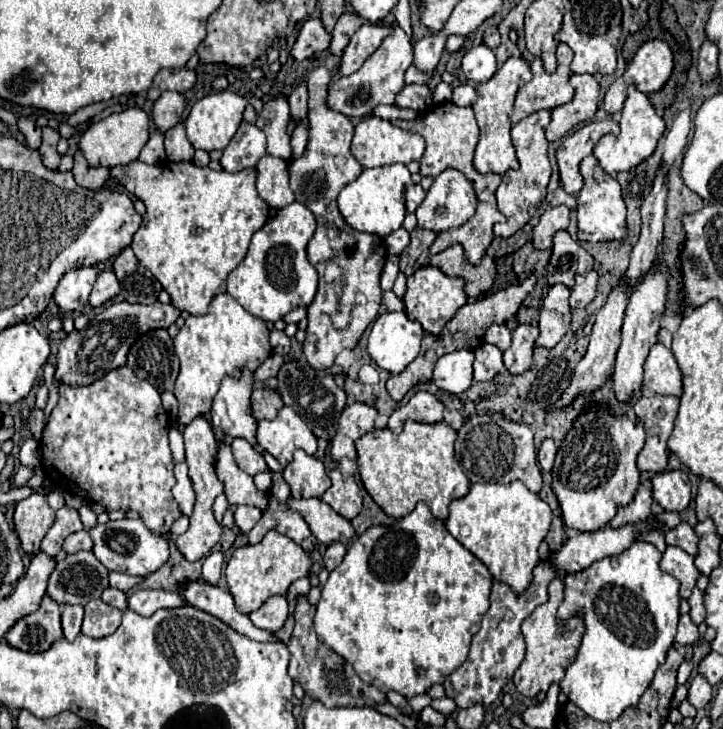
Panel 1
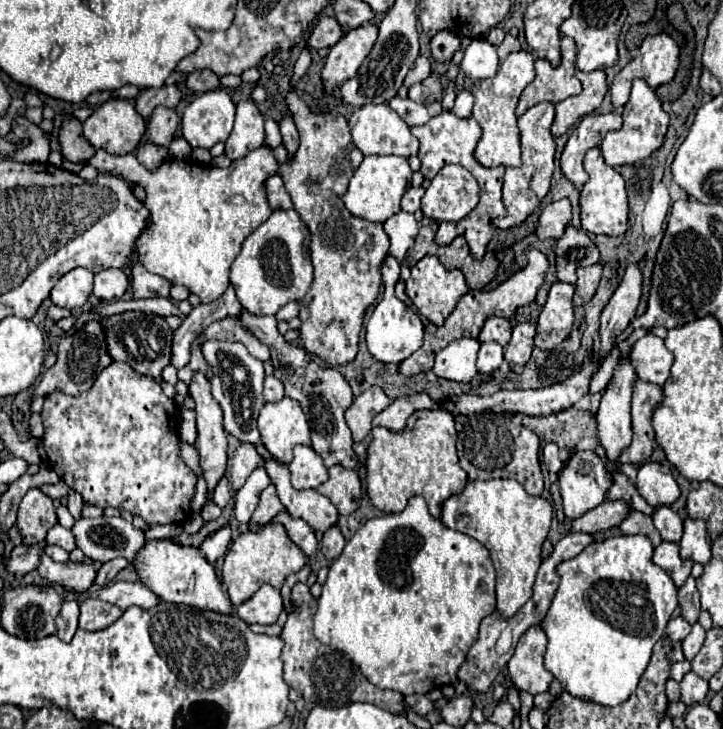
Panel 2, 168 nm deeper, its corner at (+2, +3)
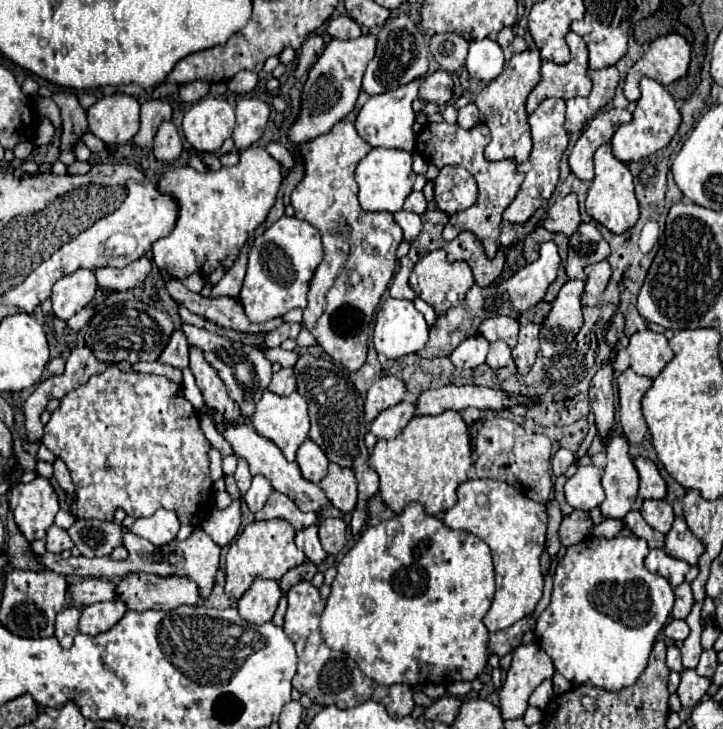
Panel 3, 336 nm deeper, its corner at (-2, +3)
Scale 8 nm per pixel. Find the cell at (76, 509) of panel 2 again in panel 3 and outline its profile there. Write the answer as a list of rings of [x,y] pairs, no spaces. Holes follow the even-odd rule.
[[[56,459],[54,461],[54,479],[66,491],[66,495],[74,495],[74,485],[72,485],[72,479],[70,479],[70,471],[64,465],[62,459]]]

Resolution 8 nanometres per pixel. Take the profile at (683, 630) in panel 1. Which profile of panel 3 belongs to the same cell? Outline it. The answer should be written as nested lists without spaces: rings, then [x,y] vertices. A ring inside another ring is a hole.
[[[672,619],[666,627],[664,627],[664,635],[672,641],[684,641],[688,637],[690,629],[686,625],[686,621],[680,621],[680,619]]]

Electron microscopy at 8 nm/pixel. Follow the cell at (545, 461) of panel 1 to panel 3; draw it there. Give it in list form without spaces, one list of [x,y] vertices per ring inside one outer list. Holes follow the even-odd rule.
[[[558,449],[556,455],[554,455],[554,459],[552,459],[552,471],[554,471],[554,475],[556,475],[556,477],[564,475],[566,469],[568,469],[574,461],[576,461],[574,453],[570,453],[568,449]]]

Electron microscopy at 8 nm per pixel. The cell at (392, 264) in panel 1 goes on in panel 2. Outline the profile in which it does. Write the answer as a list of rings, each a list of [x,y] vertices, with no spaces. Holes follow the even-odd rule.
[[[386,257],[382,265],[382,281],[384,281],[384,299],[376,305],[370,321],[366,323],[366,343],[372,357],[376,357],[382,363],[402,363],[408,359],[416,349],[422,345],[424,325],[418,317],[418,313],[410,307],[406,307],[396,295],[394,295],[394,283],[400,277],[400,263],[394,257]]]

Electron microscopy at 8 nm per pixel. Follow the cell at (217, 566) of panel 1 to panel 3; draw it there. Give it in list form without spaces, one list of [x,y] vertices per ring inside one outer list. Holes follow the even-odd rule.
[[[234,499],[230,503],[230,507],[226,509],[212,509],[210,515],[206,517],[206,521],[202,521],[202,529],[212,537],[212,541],[220,547],[228,545],[238,529],[240,529],[240,517],[242,517],[242,511],[240,511],[240,505],[242,501],[240,499]]]

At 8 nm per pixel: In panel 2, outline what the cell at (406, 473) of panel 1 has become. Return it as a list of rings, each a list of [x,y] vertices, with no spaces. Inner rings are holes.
[[[446,409],[434,411],[416,411],[402,431],[388,431],[384,427],[372,429],[372,441],[366,453],[366,489],[370,501],[384,513],[400,513],[412,495],[422,495],[428,503],[432,517],[440,517],[442,503],[450,497],[460,493],[466,487],[466,471],[458,465],[456,455],[456,429],[454,417]]]

